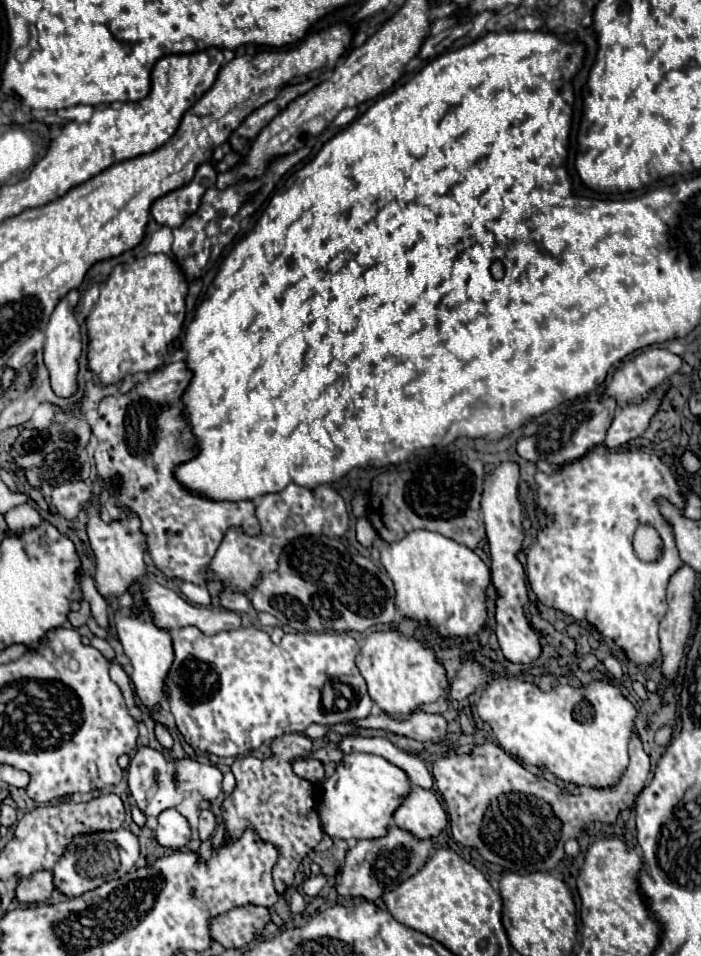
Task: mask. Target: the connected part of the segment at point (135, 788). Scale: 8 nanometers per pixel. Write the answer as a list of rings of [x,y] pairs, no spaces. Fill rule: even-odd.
[[[139,748],[127,768],[129,792],[145,816],[159,816],[163,810],[179,806],[191,792],[199,792],[205,800],[213,802],[221,792],[221,778],[223,772],[213,764],[201,764],[187,756],[179,760],[167,758],[151,748]]]

